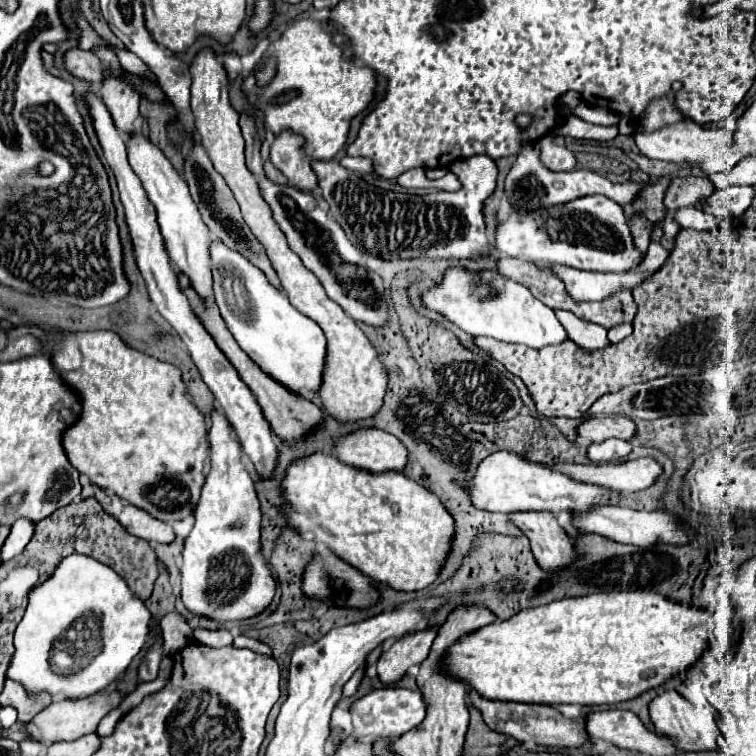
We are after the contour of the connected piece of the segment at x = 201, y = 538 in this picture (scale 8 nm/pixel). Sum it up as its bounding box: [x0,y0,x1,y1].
[181,410,275,622]

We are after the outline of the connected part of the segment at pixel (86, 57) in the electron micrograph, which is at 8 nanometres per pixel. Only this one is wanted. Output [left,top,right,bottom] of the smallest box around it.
[63,48,103,82]

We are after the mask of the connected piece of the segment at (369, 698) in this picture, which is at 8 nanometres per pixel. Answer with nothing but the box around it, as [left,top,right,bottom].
[351,686,425,738]

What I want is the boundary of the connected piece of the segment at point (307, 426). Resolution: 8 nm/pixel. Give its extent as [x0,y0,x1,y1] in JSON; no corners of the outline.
[179,274,323,440]

